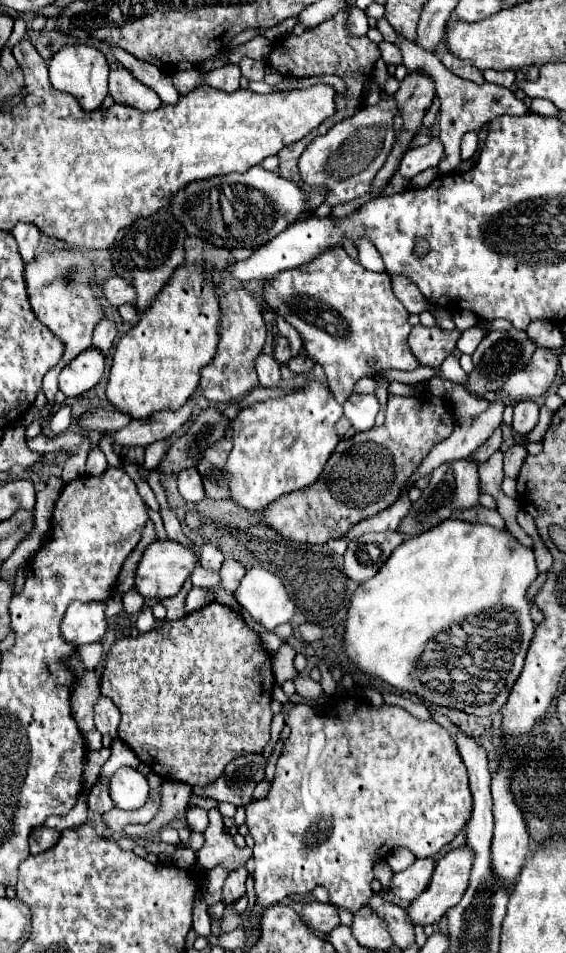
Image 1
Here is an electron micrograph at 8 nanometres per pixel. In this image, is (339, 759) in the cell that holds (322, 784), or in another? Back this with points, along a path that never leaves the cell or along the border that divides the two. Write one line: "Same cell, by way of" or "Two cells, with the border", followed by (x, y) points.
Same cell, by way of (321, 768)

